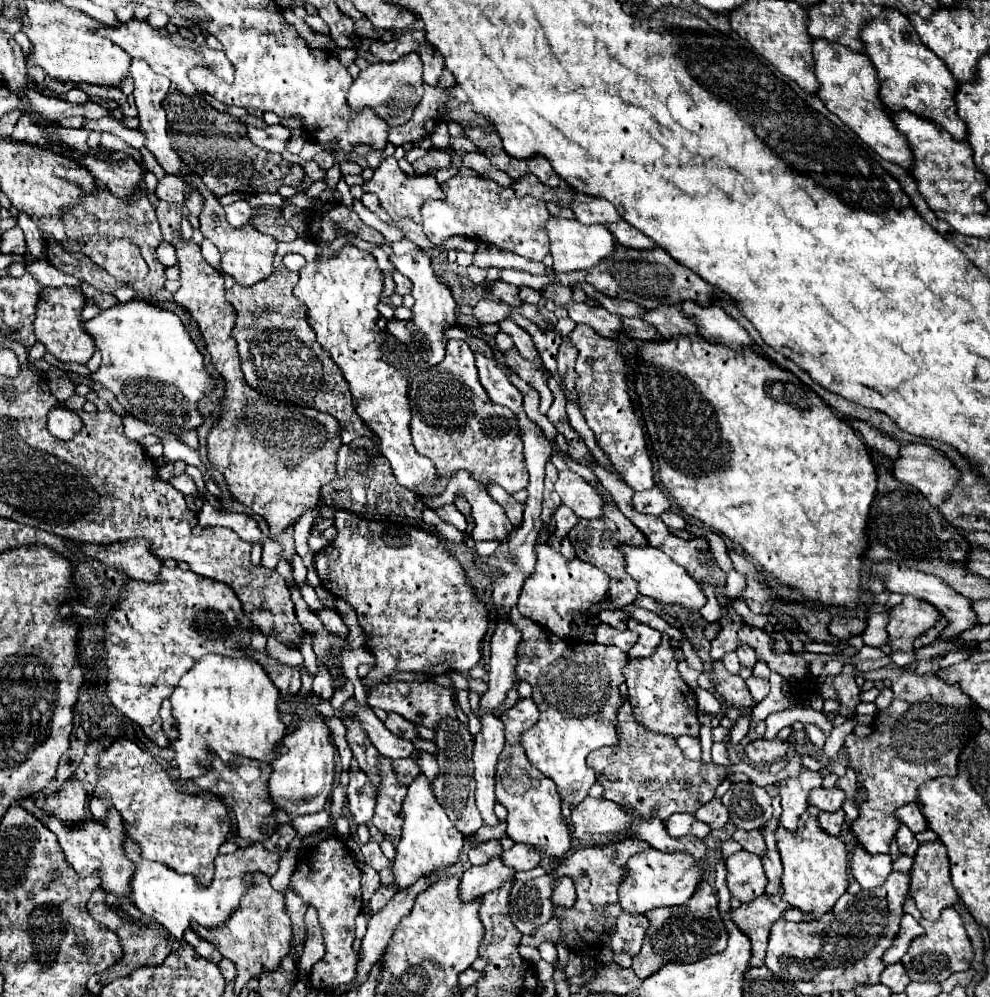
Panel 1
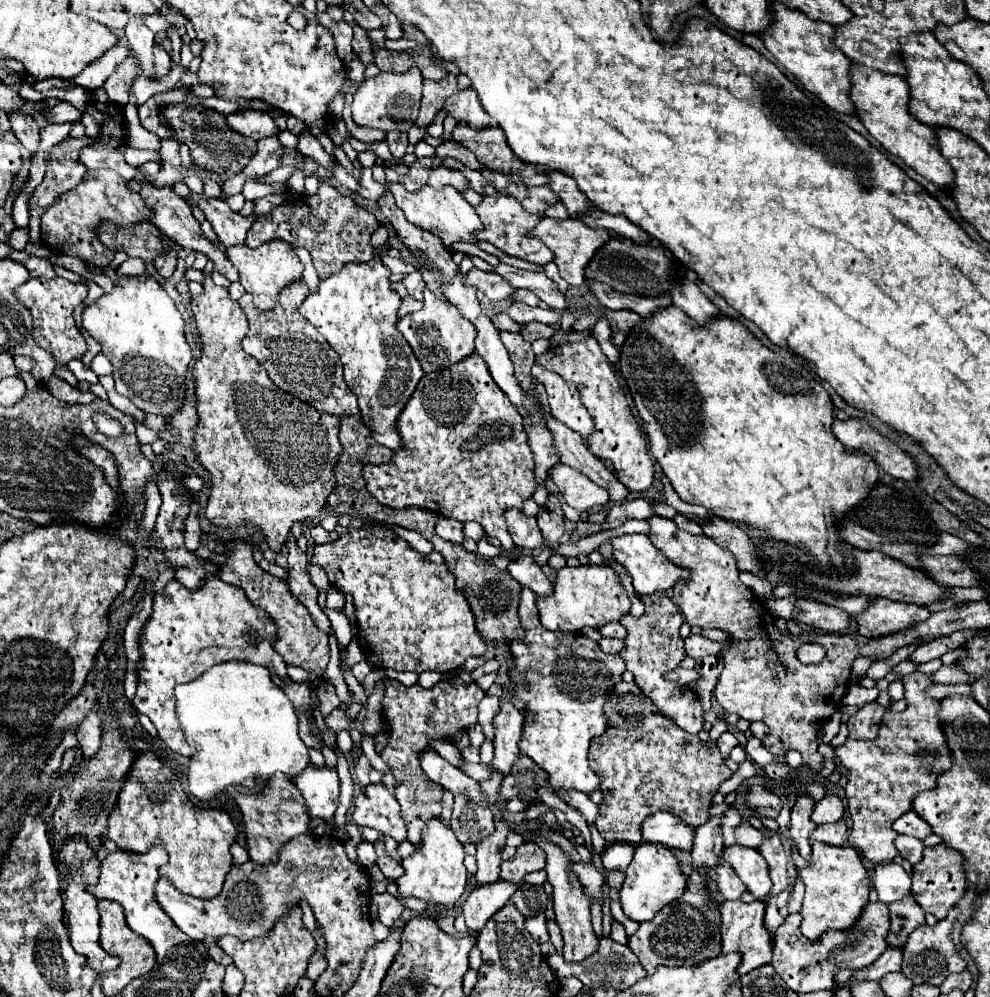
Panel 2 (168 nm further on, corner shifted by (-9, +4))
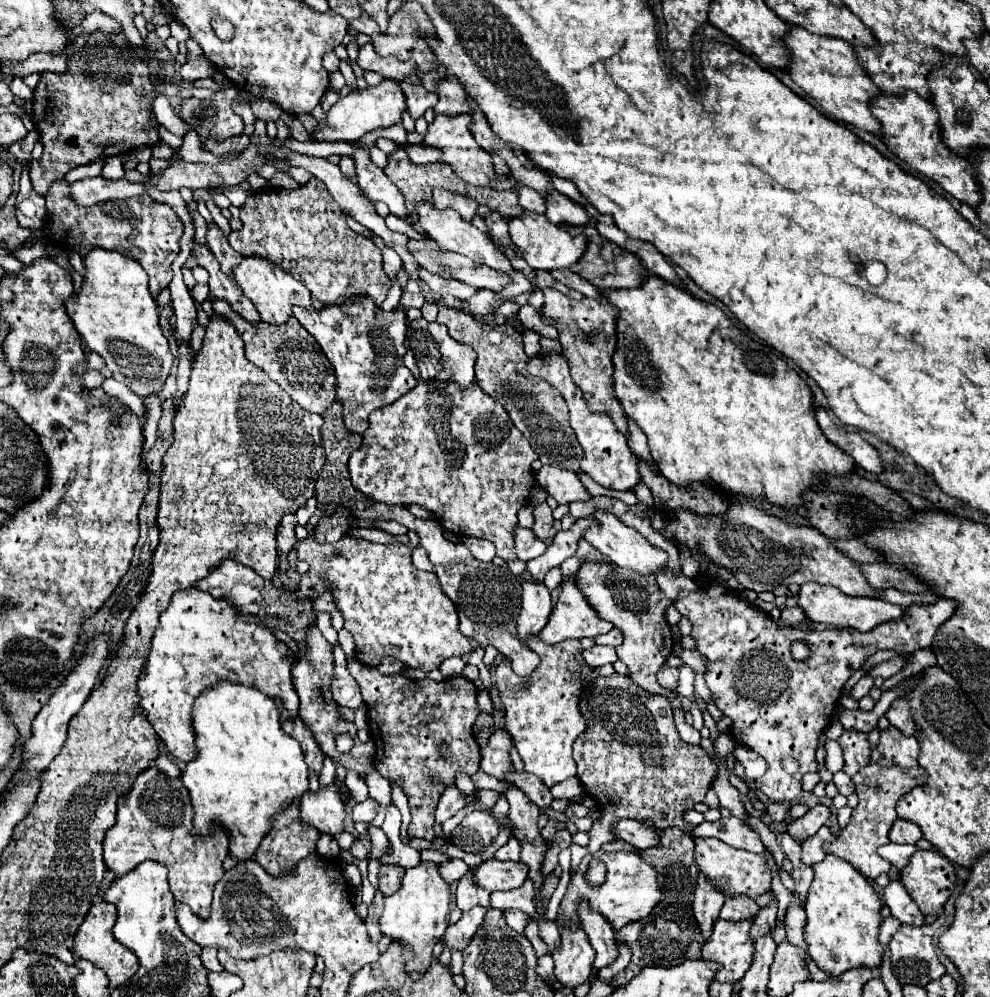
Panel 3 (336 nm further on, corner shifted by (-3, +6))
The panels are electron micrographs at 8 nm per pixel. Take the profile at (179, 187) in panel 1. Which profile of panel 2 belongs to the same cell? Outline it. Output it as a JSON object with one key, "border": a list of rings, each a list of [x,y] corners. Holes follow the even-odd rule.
{"border":[[[191,192],[185,200],[187,200],[187,204],[199,206],[203,210],[203,214],[211,222],[211,226],[223,246],[235,246],[235,244],[245,242],[245,236],[247,236],[251,224],[257,220],[255,214],[241,216],[241,214],[233,212],[227,206],[227,202],[221,198],[207,198],[205,194]]]}

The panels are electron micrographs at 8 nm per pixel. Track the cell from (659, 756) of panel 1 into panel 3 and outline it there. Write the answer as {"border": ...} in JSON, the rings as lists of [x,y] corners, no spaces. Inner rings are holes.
{"border":[[[611,674],[585,686],[579,710],[587,720],[587,730],[573,744],[577,778],[585,792],[599,804],[601,816],[589,830],[589,846],[572,843],[569,847],[571,875],[589,852],[595,854],[605,842],[615,840],[611,826],[621,818],[651,818],[657,830],[677,826],[691,832],[693,826],[683,822],[683,812],[705,798],[717,774],[717,764],[709,760],[701,746],[691,746],[681,740],[673,724],[669,698],[649,694],[629,676]]]}

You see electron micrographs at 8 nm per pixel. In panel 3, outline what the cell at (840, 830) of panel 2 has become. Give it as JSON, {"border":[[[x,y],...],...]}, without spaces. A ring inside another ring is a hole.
{"border":[[[821,826],[819,832],[815,836],[811,836],[809,840],[803,842],[803,856],[801,862],[805,866],[813,866],[817,862],[821,862],[825,858],[825,844],[831,844],[835,840],[835,836],[831,834],[831,830],[827,826]]]}

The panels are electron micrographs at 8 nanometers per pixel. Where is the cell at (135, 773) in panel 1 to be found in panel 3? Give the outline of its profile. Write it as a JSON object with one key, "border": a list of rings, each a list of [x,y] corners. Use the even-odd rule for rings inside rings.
{"border":[[[151,766],[139,774],[133,790],[121,798],[117,822],[105,834],[103,860],[117,878],[145,860],[163,864],[169,870],[169,890],[175,892],[175,900],[191,906],[191,910],[205,920],[211,914],[213,886],[225,874],[221,864],[229,854],[229,840],[225,830],[217,830],[213,836],[193,836],[191,828],[191,804],[183,782],[171,780]]]}

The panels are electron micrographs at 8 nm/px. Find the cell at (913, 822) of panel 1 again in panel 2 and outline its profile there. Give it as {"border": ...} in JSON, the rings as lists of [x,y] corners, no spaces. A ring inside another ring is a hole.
{"border":[[[913,810],[905,812],[903,816],[899,816],[895,822],[893,822],[893,828],[895,832],[899,834],[907,834],[907,836],[915,836],[919,840],[923,840],[925,836],[931,834],[931,826]]]}

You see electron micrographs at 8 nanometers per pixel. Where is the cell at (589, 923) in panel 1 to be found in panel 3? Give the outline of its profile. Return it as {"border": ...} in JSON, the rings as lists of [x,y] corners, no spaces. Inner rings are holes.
{"border":[[[507,908],[507,912],[503,912],[505,918],[507,918],[507,924],[517,930],[517,932],[523,932],[525,928],[525,922],[527,922],[527,914],[521,912],[521,910],[515,910],[515,908]]]}

